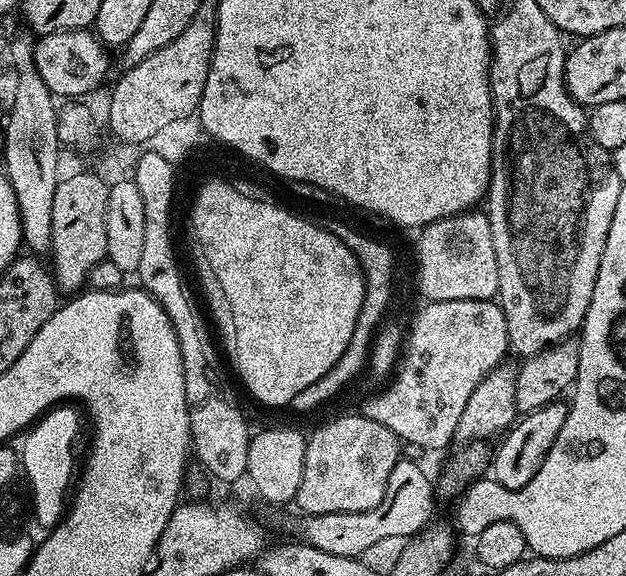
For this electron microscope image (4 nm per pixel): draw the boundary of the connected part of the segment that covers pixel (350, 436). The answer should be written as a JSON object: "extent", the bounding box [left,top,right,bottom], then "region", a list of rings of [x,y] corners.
{"extent":[294,413,401,515],"region":[[[362,413],[339,415],[306,436],[305,469],[294,502],[304,515],[361,513],[381,505],[389,473],[401,457],[401,441],[385,425],[377,425]]]}

